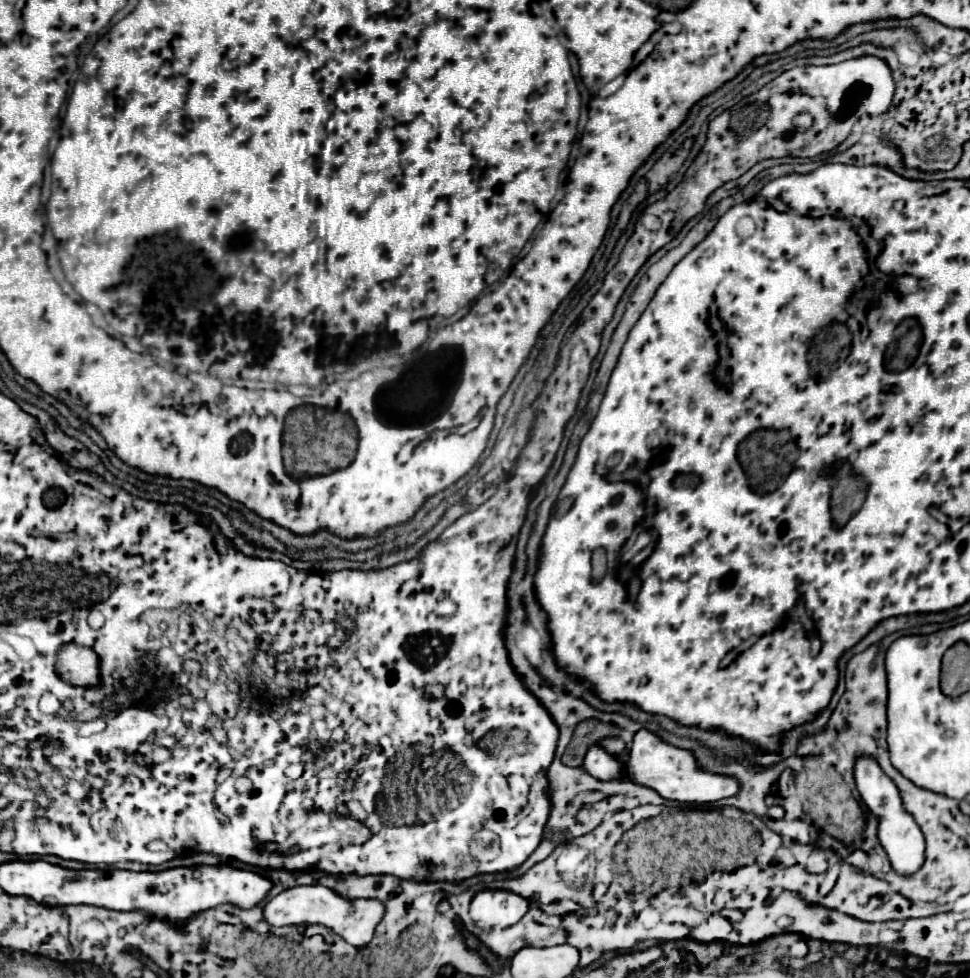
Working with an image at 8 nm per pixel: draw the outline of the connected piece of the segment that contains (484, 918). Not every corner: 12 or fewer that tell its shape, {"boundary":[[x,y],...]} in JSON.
{"boundary":[[480,890],[470,916],[480,928],[512,926],[530,900],[510,890]]}

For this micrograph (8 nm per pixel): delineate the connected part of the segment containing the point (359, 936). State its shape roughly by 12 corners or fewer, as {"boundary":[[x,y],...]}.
{"boundary":[[312,884],[264,906],[270,926],[324,924],[366,946],[384,902]]}

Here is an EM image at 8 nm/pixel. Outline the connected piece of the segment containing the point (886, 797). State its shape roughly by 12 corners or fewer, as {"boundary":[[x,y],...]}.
{"boundary":[[874,758],[854,780],[898,874],[924,862],[924,836]]}

